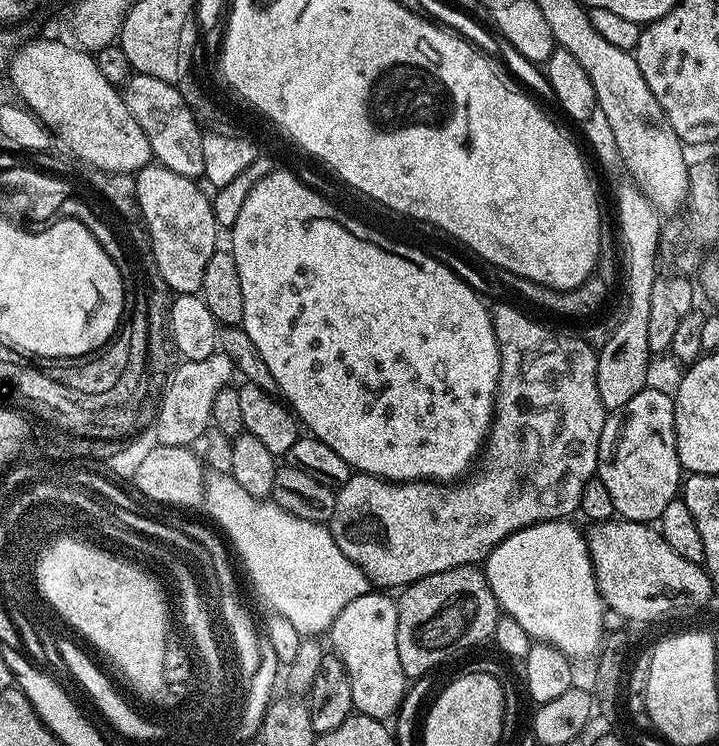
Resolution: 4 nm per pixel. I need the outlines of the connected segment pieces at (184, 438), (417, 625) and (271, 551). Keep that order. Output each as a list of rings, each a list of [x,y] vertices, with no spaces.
[[[217,352],[210,358],[200,360],[181,361],[175,367],[176,372],[171,376],[162,396],[160,404],[158,403],[157,416],[159,428],[159,441],[162,446],[192,446],[199,441],[206,426],[209,425],[212,412],[213,400],[215,394],[221,388],[225,387],[234,376],[234,367],[232,361],[224,353]]]
[[[476,566],[442,570],[415,580],[399,593],[396,609],[398,659],[408,678],[427,676],[433,671],[431,668],[442,663],[451,652],[488,640],[498,619],[498,605],[488,579]]]
[[[209,471],[204,478],[204,500],[202,503],[203,511],[206,510],[207,514],[214,518],[223,528],[223,533],[226,535],[229,545],[233,548],[235,555],[240,556],[242,564],[257,592],[257,594],[272,608],[277,615],[280,615],[293,626],[294,630],[297,630],[302,638],[316,638],[320,633],[327,633],[333,624],[333,620],[336,619],[338,614],[354,600],[356,597],[360,597],[362,593],[368,590],[368,583],[362,574],[360,568],[354,566],[349,559],[345,558],[342,554],[342,550],[338,549],[338,544],[334,542],[332,533],[328,531],[325,525],[321,523],[310,521],[308,519],[300,519],[297,516],[290,514],[288,511],[282,510],[278,505],[271,500],[264,499],[263,497],[256,497],[250,492],[247,492],[243,486],[240,486],[236,482],[235,478],[230,473]]]

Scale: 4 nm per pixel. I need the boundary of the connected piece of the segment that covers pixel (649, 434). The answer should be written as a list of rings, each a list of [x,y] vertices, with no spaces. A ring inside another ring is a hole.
[[[644,387],[626,406],[607,413],[602,426],[602,438],[598,446],[596,476],[610,493],[612,511],[619,519],[633,520],[639,524],[651,525],[659,521],[662,510],[677,499],[682,488],[682,469],[676,453],[676,431],[674,430],[675,399],[656,389]]]

